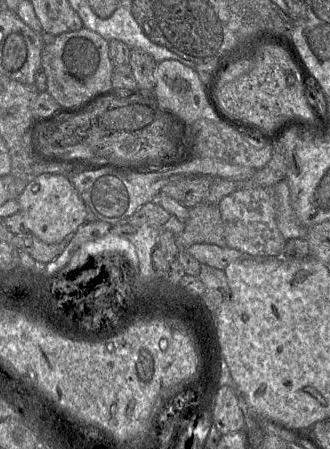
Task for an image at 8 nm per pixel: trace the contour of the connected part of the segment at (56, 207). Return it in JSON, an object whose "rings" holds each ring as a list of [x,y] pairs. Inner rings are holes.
{"rings":[[[43,173],[33,176],[17,201],[29,232],[47,244],[61,242],[88,221],[88,209],[68,175]]]}

